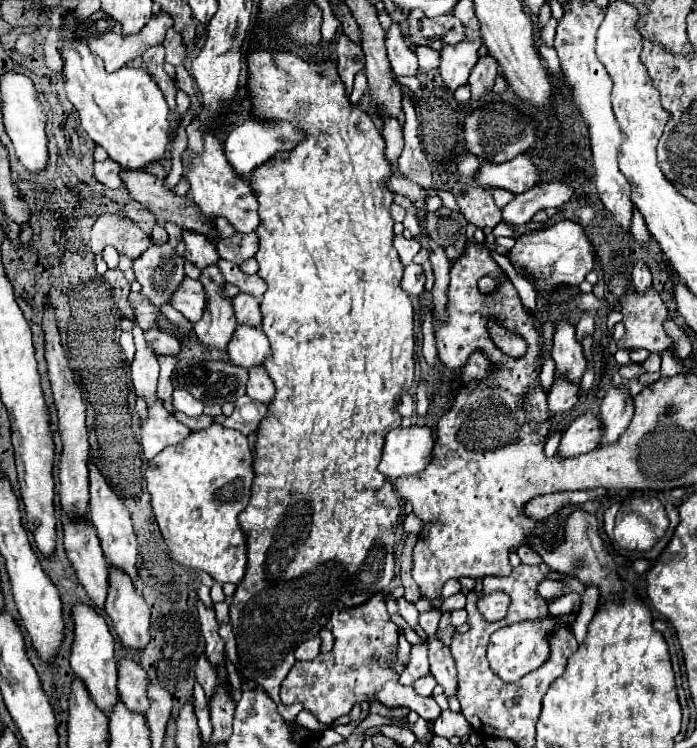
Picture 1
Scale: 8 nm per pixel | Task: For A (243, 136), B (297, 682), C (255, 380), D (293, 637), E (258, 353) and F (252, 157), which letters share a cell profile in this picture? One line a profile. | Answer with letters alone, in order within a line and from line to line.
A F
B
C
D
E

